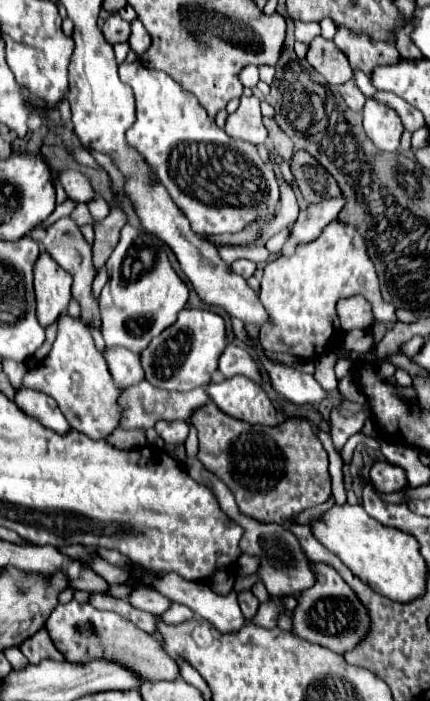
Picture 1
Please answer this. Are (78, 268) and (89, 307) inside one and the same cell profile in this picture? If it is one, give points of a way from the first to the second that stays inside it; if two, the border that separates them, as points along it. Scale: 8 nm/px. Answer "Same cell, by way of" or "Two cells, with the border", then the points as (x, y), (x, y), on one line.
Same cell, by way of (85, 288)

